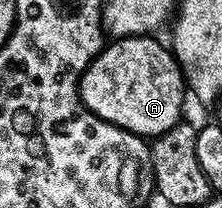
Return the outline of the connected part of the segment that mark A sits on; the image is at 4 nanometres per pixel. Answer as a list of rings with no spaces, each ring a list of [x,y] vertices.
[[[152,35],[114,39],[92,58],[79,78],[79,98],[87,110],[142,138],[167,134],[183,115],[186,79],[174,53]]]

